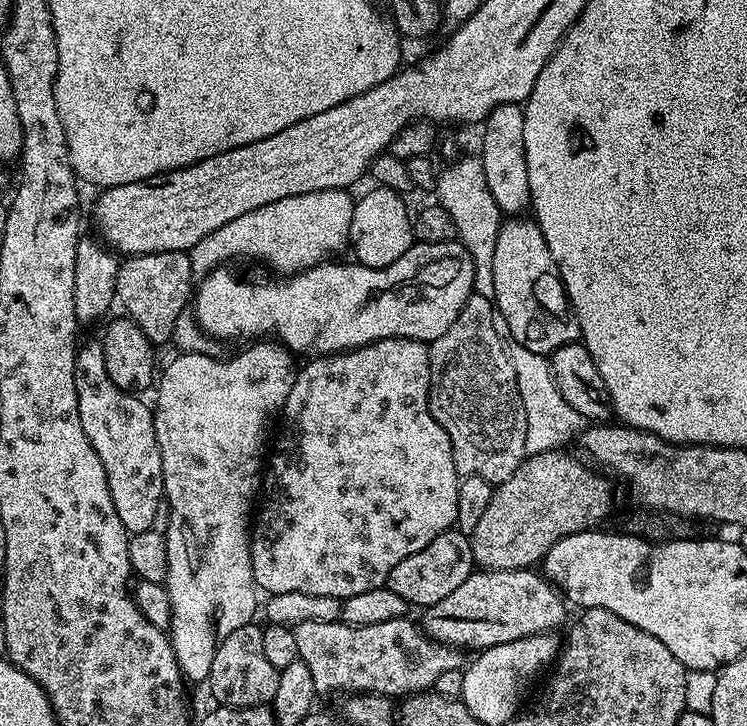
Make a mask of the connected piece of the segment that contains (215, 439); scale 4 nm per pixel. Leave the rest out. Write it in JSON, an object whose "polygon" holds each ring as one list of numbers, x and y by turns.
{"polygon":[[256,342,245,352,240,352,237,356,232,356,229,360,215,360,208,352,180,352,169,362,163,365,162,371,158,376,158,388,160,393,156,396,154,403,154,415,156,418,156,437,158,438,158,450,162,454,162,470,164,471,164,498,166,501,166,520,168,516,168,528,164,532,166,542,166,558,168,559,168,573,164,579,164,584,168,589,170,598,170,610,172,611,172,623,170,625,170,639,172,649,178,658,180,673,185,681,200,680,207,681,210,674,210,662,214,662,216,648,220,645,220,638,238,630,238,626,246,626,253,623,255,614,258,612,258,589,254,570,252,569,252,545,250,543,250,521,254,516,254,504,252,499,257,499,258,493,262,488,262,465,266,460,266,444,264,448,264,435,268,432,268,419,272,415,279,413,284,407,286,398,296,381,298,371,298,360,293,353,289,352,283,344,279,342]]}

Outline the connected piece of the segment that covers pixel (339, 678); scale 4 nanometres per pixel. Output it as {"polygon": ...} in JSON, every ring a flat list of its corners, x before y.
{"polygon":[[411,618,374,622,370,626,354,626,340,620,334,622,302,622,292,628,294,639,298,641,299,660,306,662,314,678,314,686,321,697,331,692,355,694,372,692,374,695,389,698,407,698,435,689,438,677,450,670,461,670,465,667,465,653,451,644,440,644,424,633,423,627]]}

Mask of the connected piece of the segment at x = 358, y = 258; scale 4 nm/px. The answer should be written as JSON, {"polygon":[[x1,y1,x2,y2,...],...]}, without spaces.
{"polygon":[[381,186,373,187,366,196,356,200,354,218,351,219,351,234,349,236,349,247,353,251,355,261,371,268,385,268,392,262,397,261,414,243,412,235,412,214,408,212,403,195,392,189]]}

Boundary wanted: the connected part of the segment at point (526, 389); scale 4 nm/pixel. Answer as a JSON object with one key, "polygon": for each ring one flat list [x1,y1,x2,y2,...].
{"polygon":[[509,339,506,344,508,357,514,366,514,374,518,382,518,394,522,398,522,406,526,410,526,453,533,456,543,452,555,452,563,449,568,439,579,437,586,427,586,421,574,406,570,406,562,398,558,386,552,377,552,366,549,357,534,354,534,350,526,350,517,340]]}

